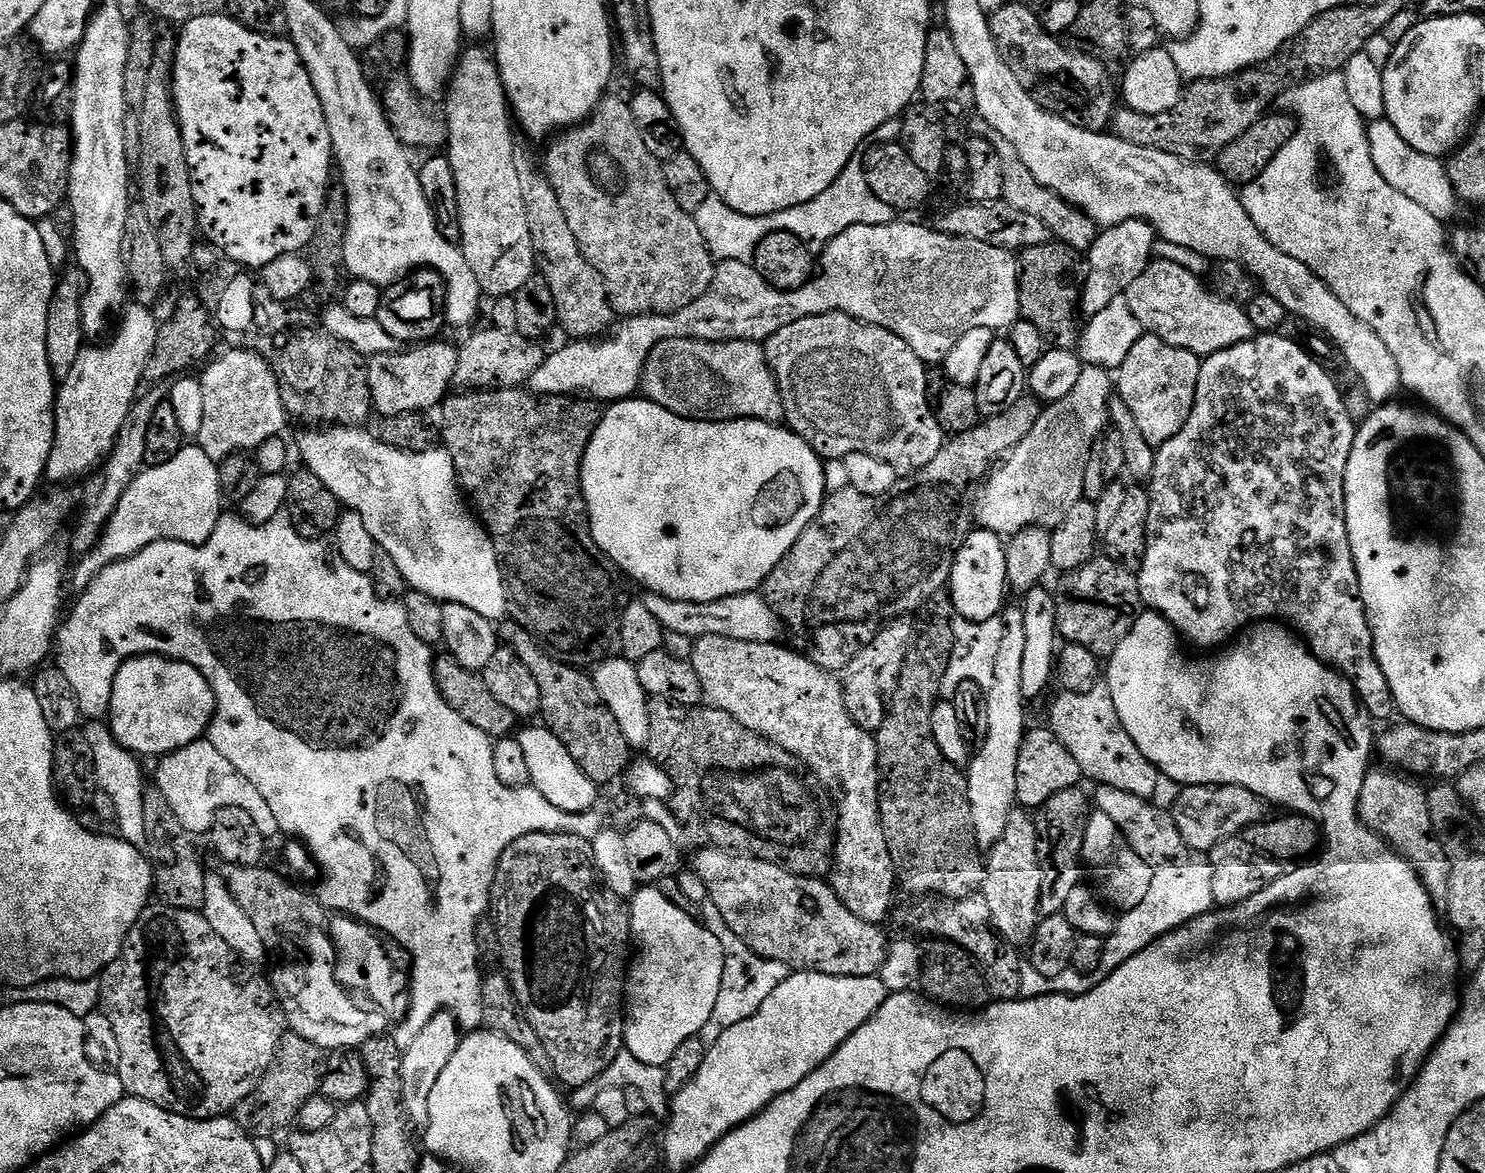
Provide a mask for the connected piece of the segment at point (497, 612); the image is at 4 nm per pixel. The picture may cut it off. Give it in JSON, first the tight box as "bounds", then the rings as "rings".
{"bounds":[300,426,510,621],"rings":[[[324,426],[321,429],[321,432],[304,432],[300,436],[300,456],[308,463],[305,464],[307,471],[322,478],[330,494],[337,496],[345,509],[362,514],[362,520],[376,539],[377,549],[394,558],[398,570],[402,570],[404,584],[435,600],[470,606],[470,610],[487,620],[503,621],[509,615],[510,601],[500,559],[496,557],[496,547],[488,529],[473,515],[469,505],[460,501],[462,489],[448,451],[437,446],[427,452],[403,452],[381,440],[379,435],[364,432],[368,430],[360,426]]]}

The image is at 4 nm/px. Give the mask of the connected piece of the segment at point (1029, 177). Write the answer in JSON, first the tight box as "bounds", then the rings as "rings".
{"bounds":[970,118,1098,253],"rings":[[[979,118],[973,120],[972,129],[970,129],[971,135],[986,138],[988,144],[993,144],[1000,152],[1002,170],[1004,171],[1003,200],[1010,202],[1010,206],[1023,210],[1024,213],[1031,214],[1033,218],[1042,221],[1059,243],[1069,244],[1074,250],[1088,253],[1098,235],[1097,224],[1081,208],[1075,208],[1073,204],[1063,200],[1054,190],[1042,186],[1042,182],[1038,182],[1038,178],[1034,178],[1034,174],[1030,174],[1030,169],[1026,166],[1026,162],[1022,162],[1018,150],[1014,150],[1014,146],[1010,146],[1010,142],[1006,142],[1002,138],[1002,134],[998,134],[998,130],[994,130],[994,126],[990,126],[990,122]]]}

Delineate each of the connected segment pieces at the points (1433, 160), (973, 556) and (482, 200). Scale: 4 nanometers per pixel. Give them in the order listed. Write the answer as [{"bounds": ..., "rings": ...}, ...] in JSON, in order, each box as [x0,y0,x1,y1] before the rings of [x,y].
[{"bounds":[1367,118,1458,222],"rings":[[[1386,118],[1371,121],[1367,129],[1370,154],[1374,158],[1374,166],[1378,166],[1378,174],[1382,174],[1382,178],[1386,178],[1398,194],[1406,194],[1410,202],[1418,202],[1418,206],[1434,214],[1434,218],[1448,222],[1456,212],[1458,197],[1448,177],[1447,167],[1437,157],[1414,150],[1414,146],[1410,146],[1410,142],[1406,142]]]},{"bounds":[950,527,1009,623],"rings":[[[977,527],[958,550],[952,567],[950,595],[957,617],[982,623],[999,617],[1006,607],[1004,595],[1009,595],[1006,578],[1006,544],[996,532]]]},{"bounds":[446,46,537,298],"rings":[[[468,46],[461,51],[456,71],[448,82],[448,143],[446,155],[450,166],[454,166],[455,182],[458,186],[458,214],[460,215],[460,239],[466,262],[478,278],[478,286],[485,297],[499,298],[515,296],[522,286],[537,271],[536,251],[530,234],[530,222],[526,214],[524,187],[518,178],[518,151],[516,140],[512,137],[514,116],[510,111],[508,95],[500,77],[500,67],[496,53],[488,46]]]}]

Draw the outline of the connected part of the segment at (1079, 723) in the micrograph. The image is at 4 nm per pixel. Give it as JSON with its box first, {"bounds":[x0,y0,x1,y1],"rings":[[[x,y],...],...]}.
{"bounds":[1050,682,1162,801],"rings":[[[1101,682],[1094,690],[1086,690],[1086,694],[1061,691],[1059,695],[1052,706],[1050,727],[1058,742],[1074,754],[1081,777],[1085,781],[1093,780],[1093,785],[1114,786],[1114,790],[1126,790],[1126,794],[1151,801],[1162,773],[1134,746],[1134,738],[1126,734],[1126,726],[1122,726],[1122,718],[1114,710],[1114,698],[1110,698],[1107,683]]]}

